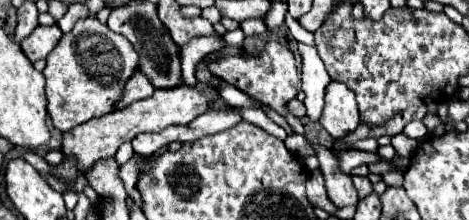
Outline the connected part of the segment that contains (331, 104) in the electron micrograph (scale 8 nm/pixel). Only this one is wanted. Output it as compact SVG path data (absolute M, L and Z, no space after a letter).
M338 82L326 86L326 104L318 120L332 138L342 138L358 126L358 106L354 92Z

